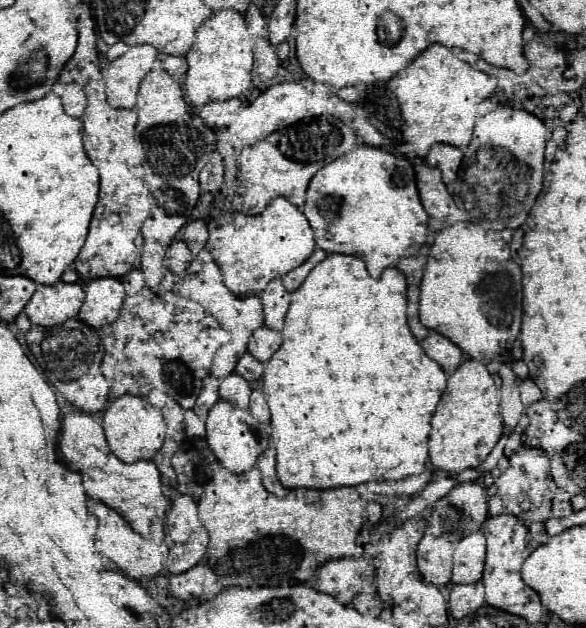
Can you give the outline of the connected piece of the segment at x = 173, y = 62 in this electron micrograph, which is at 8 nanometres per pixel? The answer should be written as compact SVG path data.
M160 54L160 60L164 64L164 68L174 74L174 76L184 76L188 72L188 62L182 56L168 56L168 54Z

